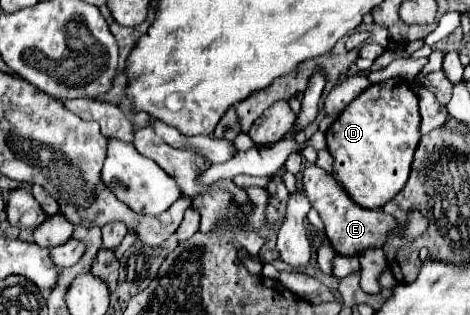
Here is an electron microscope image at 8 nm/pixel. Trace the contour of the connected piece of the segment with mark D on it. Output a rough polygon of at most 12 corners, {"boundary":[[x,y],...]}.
{"boundary":[[370,85],[326,139],[350,199],[382,209],[410,175],[418,97]]}

